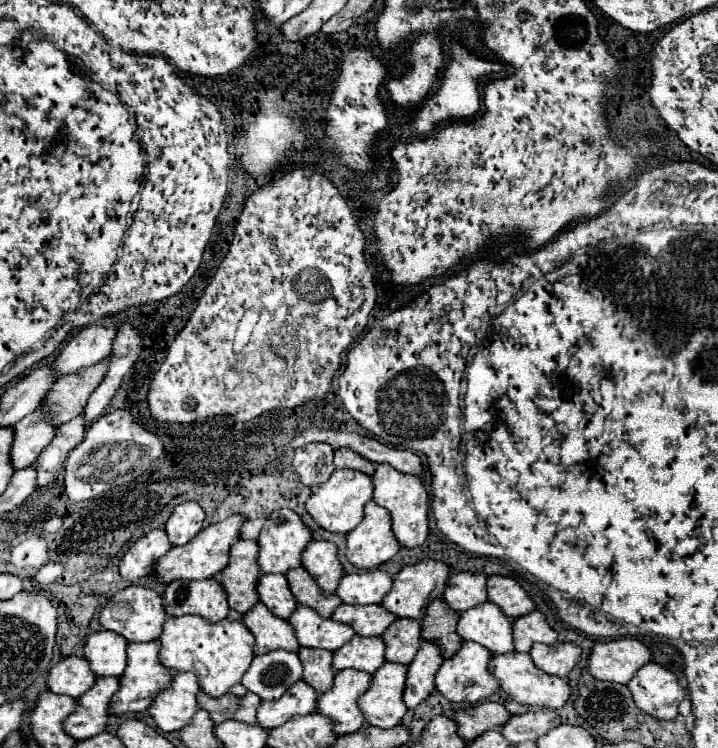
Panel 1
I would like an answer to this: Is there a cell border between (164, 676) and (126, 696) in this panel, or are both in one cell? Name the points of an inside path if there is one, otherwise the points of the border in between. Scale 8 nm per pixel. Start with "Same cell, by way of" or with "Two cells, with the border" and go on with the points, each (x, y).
Same cell, by way of (140, 685)

